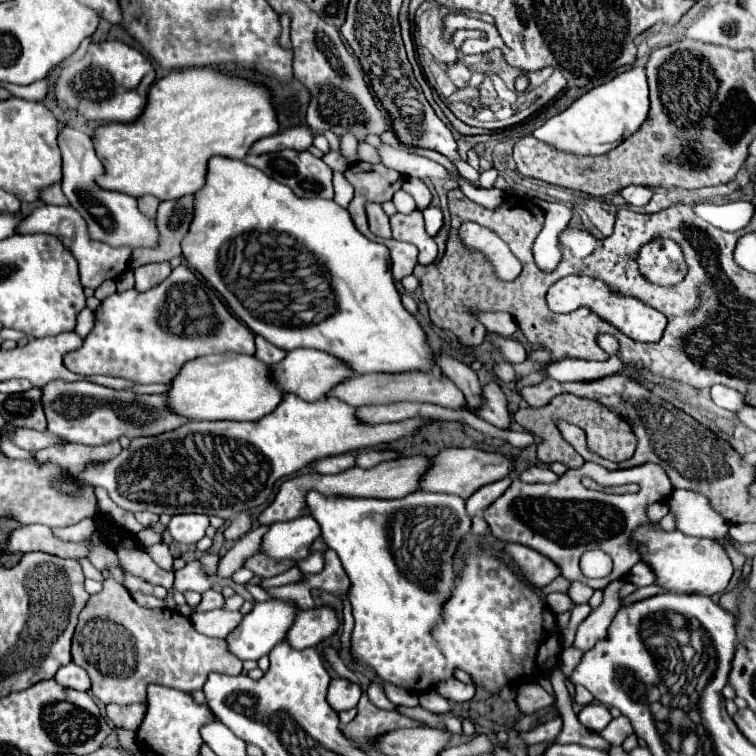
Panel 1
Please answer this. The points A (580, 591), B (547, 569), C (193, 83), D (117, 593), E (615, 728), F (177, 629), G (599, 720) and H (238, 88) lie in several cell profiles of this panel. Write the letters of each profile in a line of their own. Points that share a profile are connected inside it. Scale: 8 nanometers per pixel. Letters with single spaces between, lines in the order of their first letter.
A
B
C H
D F
E
G

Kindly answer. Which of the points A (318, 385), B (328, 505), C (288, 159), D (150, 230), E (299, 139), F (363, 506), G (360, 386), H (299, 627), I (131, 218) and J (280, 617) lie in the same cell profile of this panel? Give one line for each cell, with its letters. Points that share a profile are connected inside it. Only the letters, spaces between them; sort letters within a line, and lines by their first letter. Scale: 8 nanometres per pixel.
A
B F
C
D I
E
G
H
J

